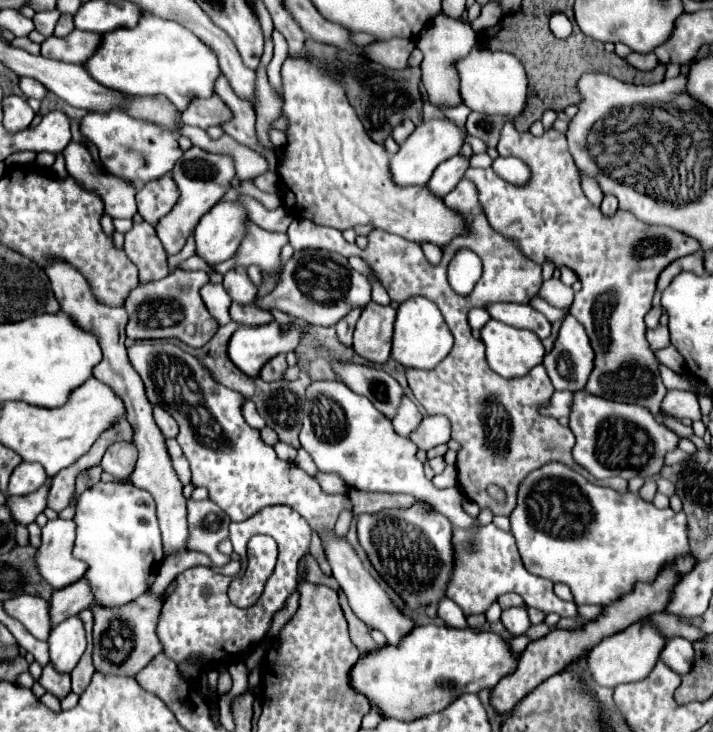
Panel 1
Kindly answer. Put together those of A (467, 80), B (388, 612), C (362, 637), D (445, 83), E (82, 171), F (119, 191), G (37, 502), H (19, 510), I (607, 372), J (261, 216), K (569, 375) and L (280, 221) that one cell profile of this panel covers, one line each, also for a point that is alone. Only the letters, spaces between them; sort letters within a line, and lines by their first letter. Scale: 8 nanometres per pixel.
A
B
C
D
E F
G H
I
J L
K

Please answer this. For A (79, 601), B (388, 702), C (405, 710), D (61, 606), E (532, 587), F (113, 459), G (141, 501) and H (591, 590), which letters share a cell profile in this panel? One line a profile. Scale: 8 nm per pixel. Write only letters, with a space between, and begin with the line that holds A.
A D
B C
E
F
G
H

